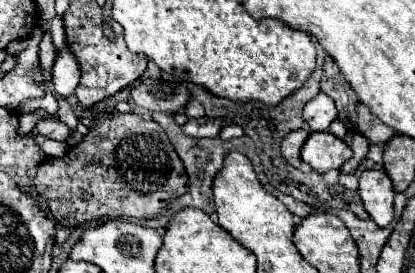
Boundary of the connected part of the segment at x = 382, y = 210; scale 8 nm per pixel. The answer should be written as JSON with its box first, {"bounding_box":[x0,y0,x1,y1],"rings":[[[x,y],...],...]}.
{"bounding_box":[359,169,393,227],"rings":[[[383,169],[363,171],[359,179],[359,197],[379,227],[387,227],[393,221],[393,185]]]}

